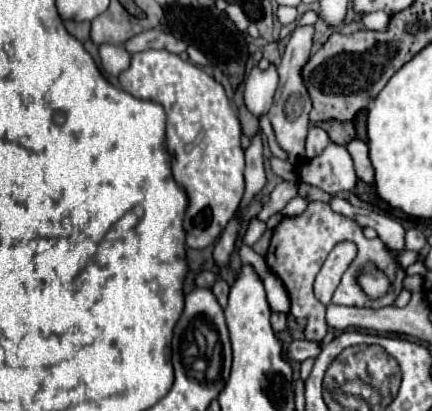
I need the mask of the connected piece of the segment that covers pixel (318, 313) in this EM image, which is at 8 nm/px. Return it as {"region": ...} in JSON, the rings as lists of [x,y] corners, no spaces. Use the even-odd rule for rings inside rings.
{"region":[[[310,201],[306,211],[296,215],[296,217],[284,217],[272,233],[272,241],[270,241],[270,259],[266,253],[266,265],[270,267],[270,271],[274,275],[278,275],[290,295],[292,301],[292,309],[290,313],[296,319],[306,319],[306,339],[310,341],[320,341],[326,337],[328,333],[328,323],[326,323],[326,307],[316,299],[314,295],[314,279],[318,275],[318,271],[322,269],[328,253],[334,249],[336,243],[340,241],[354,241],[358,247],[358,255],[352,261],[352,265],[346,269],[346,273],[342,275],[340,285],[336,287],[334,295],[332,295],[332,303],[336,305],[348,305],[348,307],[360,307],[360,309],[380,309],[380,307],[390,307],[394,305],[396,297],[400,295],[400,291],[404,289],[404,277],[406,271],[398,265],[396,257],[386,249],[386,245],[376,237],[376,239],[368,239],[362,233],[362,225],[346,215],[340,215],[336,211],[332,211],[330,203],[322,203],[322,201]],[[364,263],[374,263],[378,269],[382,269],[390,281],[394,281],[394,289],[390,289],[390,293],[386,293],[380,299],[368,299],[360,285],[356,283],[356,273],[360,271],[360,267]]]}

